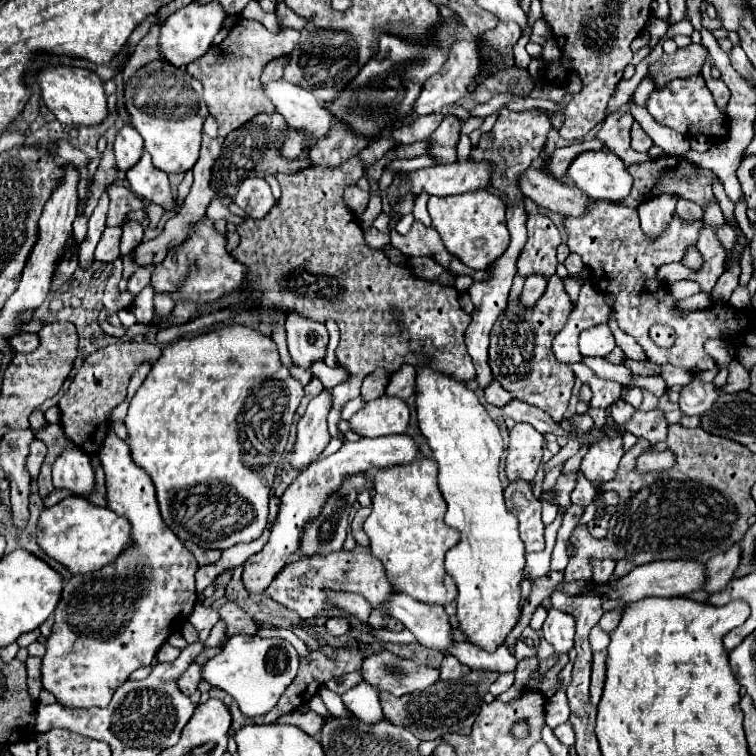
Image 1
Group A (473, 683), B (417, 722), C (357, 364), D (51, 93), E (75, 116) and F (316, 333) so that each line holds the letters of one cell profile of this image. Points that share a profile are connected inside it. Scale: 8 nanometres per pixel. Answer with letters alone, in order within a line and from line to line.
A B
C
D E
F

